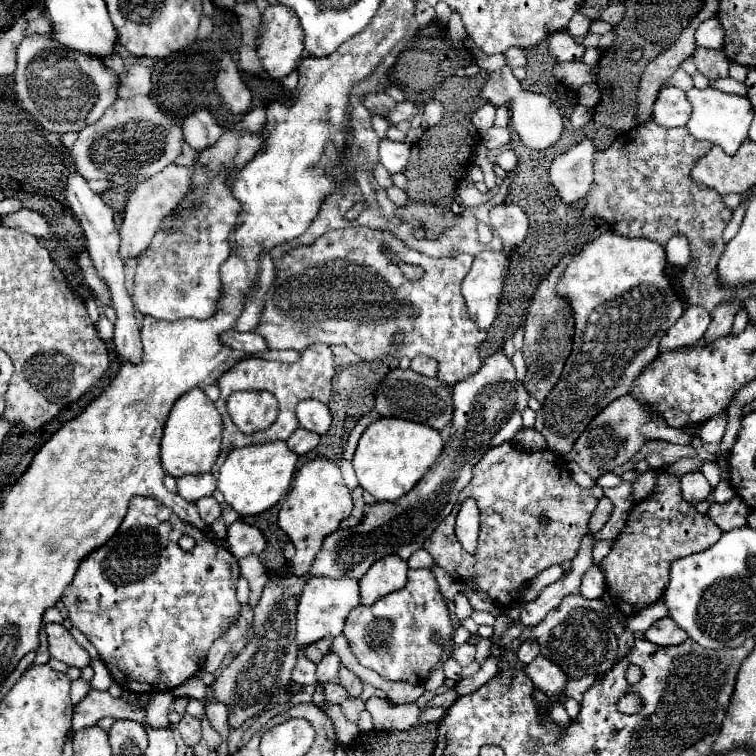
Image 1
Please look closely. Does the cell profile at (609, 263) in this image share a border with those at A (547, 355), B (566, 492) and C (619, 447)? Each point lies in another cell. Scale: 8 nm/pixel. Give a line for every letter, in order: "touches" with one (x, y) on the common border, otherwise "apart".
A: touches (573, 327)
B: touches (555, 452)
C: touches (592, 419)

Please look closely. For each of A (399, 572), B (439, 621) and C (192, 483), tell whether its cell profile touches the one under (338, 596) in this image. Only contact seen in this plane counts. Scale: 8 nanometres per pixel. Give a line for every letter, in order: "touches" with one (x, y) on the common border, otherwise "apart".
A: touches (359, 591)
B: touches (347, 616)
C: apart

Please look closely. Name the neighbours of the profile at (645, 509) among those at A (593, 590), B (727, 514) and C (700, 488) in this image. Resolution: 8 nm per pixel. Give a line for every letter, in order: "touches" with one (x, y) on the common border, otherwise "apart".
A: touches (604, 577)
B: touches (714, 522)
C: touches (682, 495)

